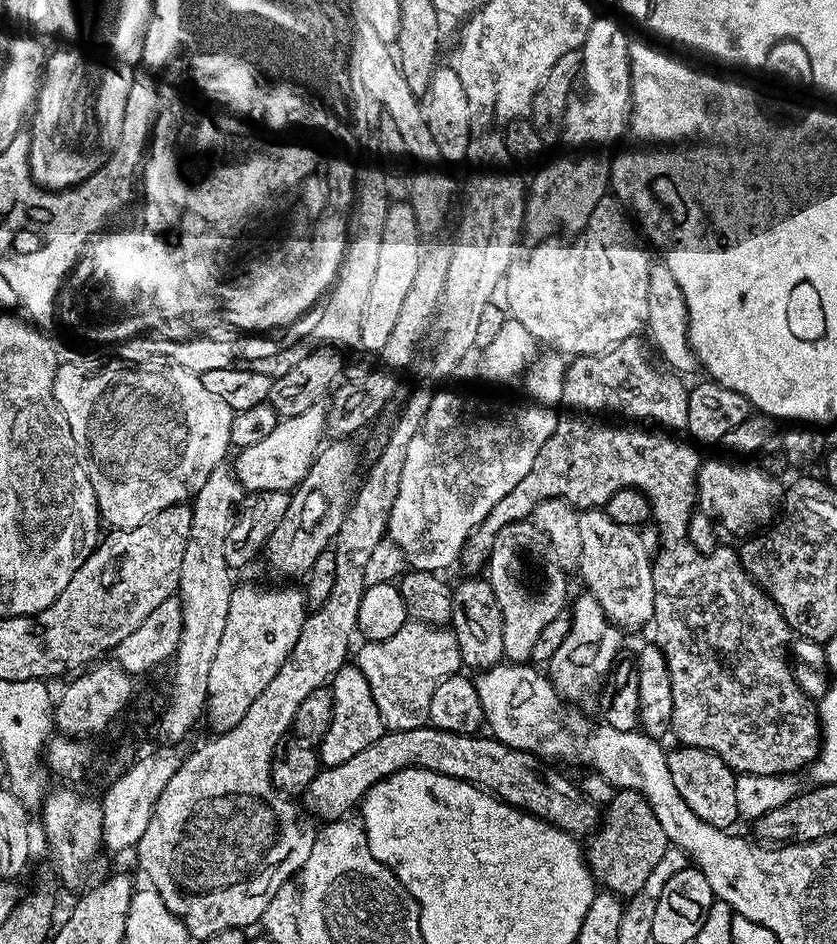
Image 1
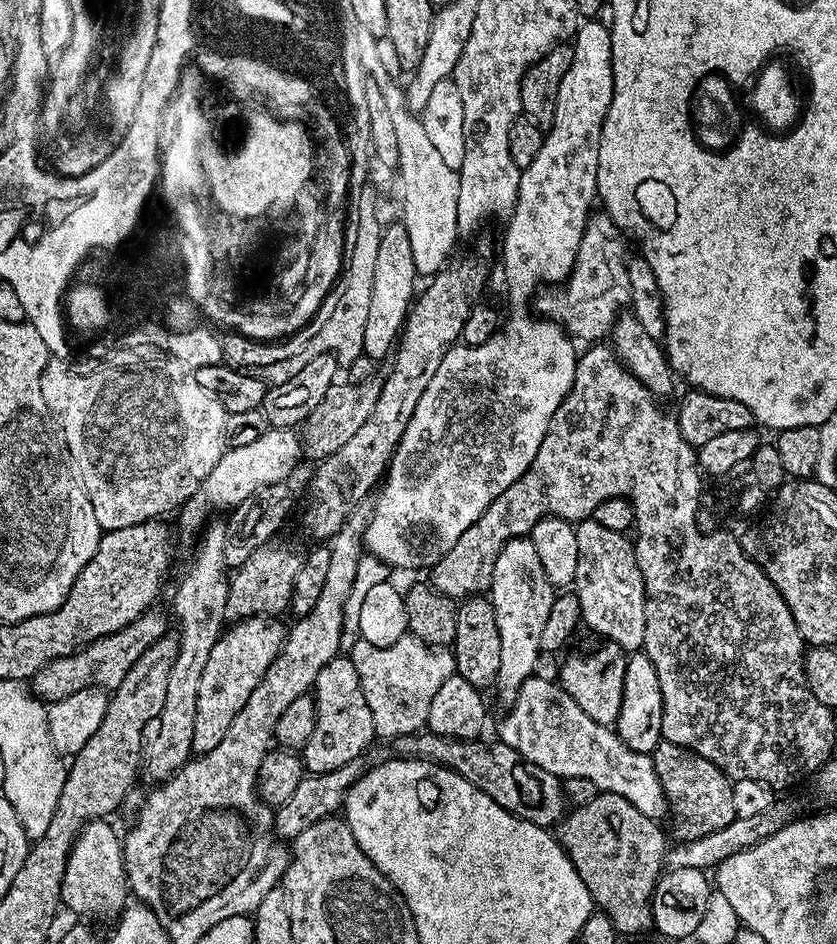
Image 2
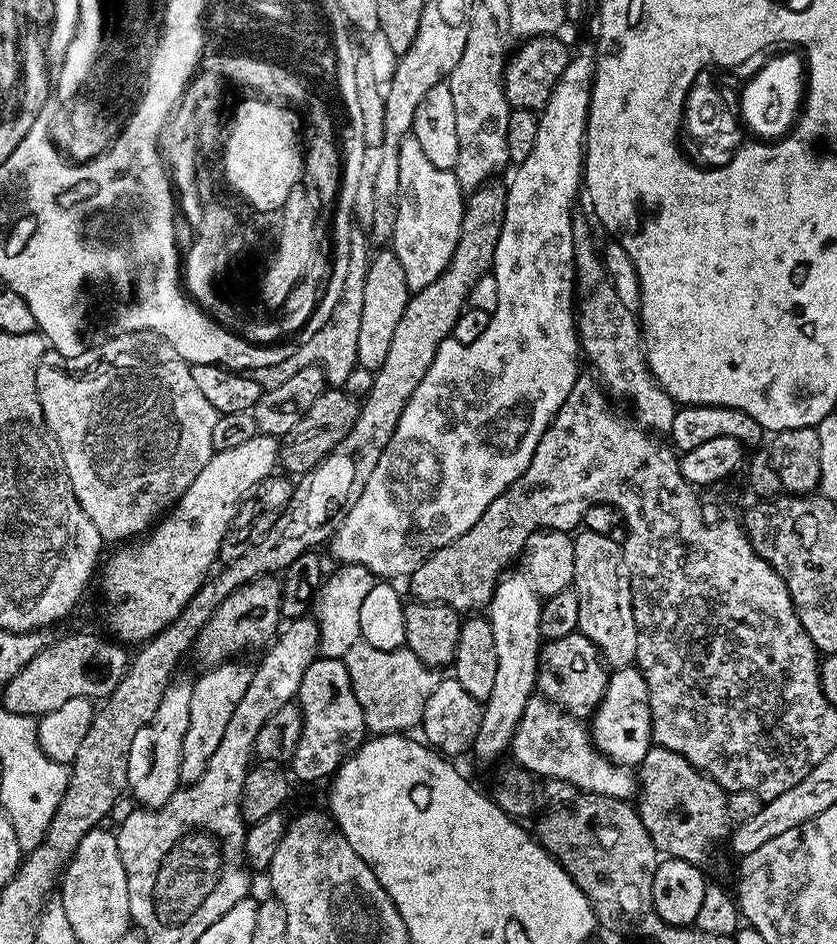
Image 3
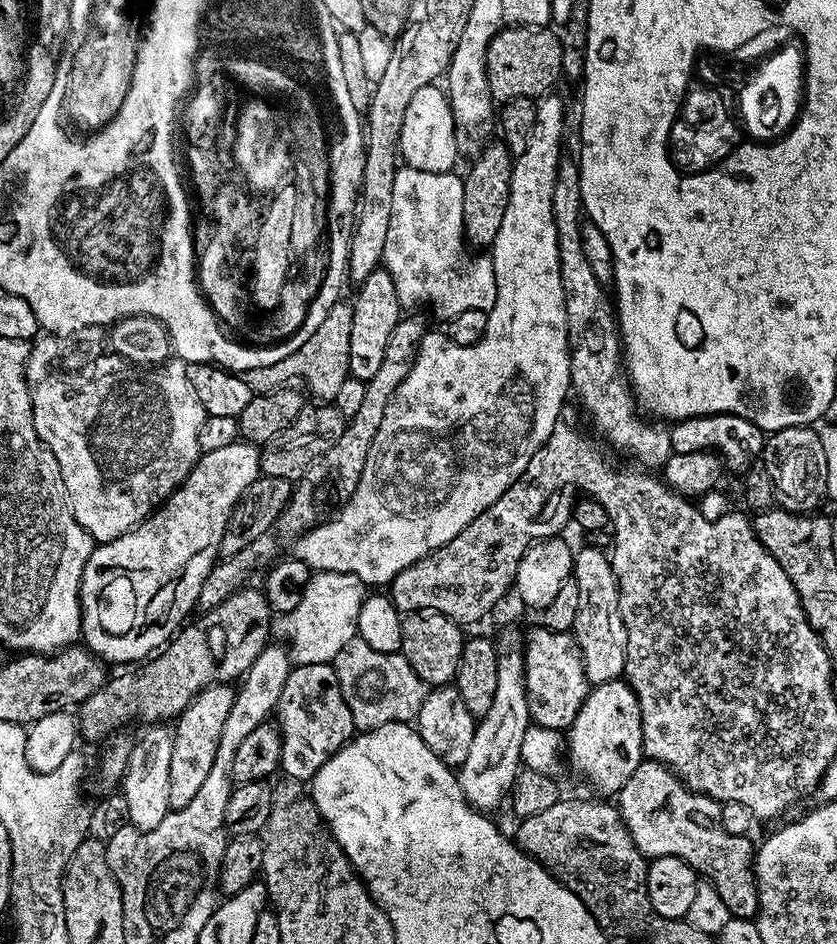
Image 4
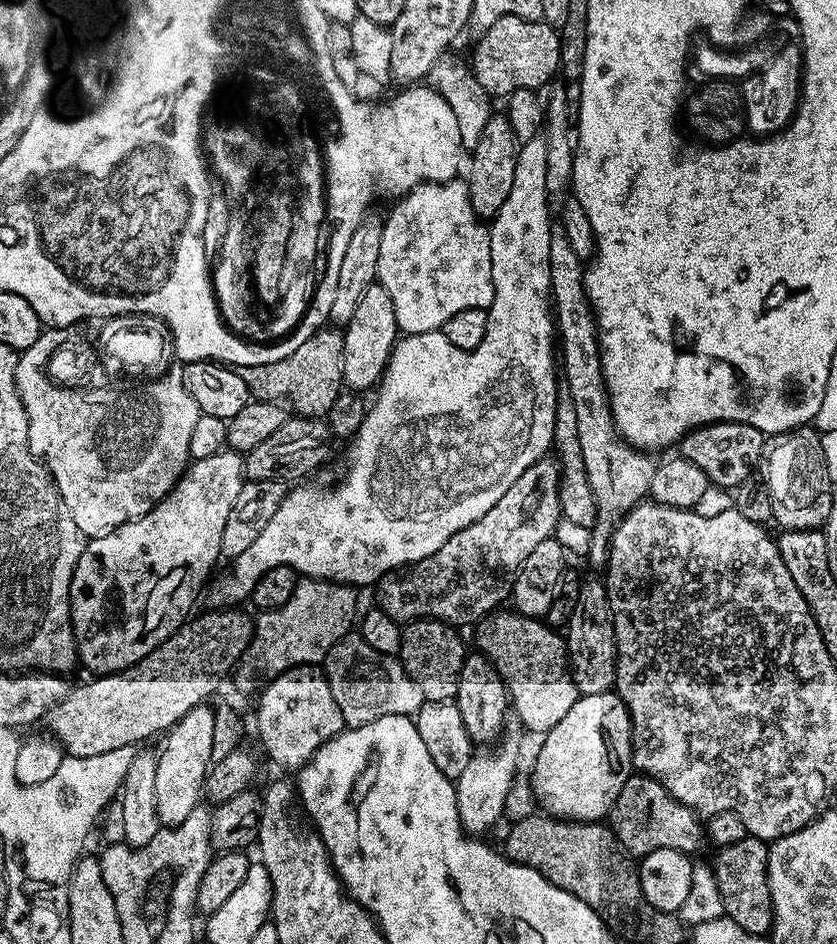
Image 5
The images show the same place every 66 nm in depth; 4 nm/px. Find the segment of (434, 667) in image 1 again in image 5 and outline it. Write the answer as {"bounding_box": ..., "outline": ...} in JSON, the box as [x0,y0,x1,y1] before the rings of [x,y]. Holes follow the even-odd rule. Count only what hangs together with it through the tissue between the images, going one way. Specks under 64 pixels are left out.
{"bounding_box":[322,634,424,728],"outline":[[[349,634],[338,641],[322,661],[324,677],[330,682],[330,694],[342,710],[342,718],[349,728],[366,726],[374,718],[386,718],[390,714],[415,717],[424,704],[422,690],[406,674],[395,655],[379,653],[368,645],[360,634]]]}

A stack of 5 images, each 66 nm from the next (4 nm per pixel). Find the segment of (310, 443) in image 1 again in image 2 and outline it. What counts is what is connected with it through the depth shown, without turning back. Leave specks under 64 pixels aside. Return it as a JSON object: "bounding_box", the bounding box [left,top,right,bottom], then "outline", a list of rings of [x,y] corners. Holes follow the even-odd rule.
{"bounding_box":[179,427,302,533],"outline":[[[269,427],[262,438],[249,442],[247,446],[228,448],[220,455],[218,466],[210,470],[198,491],[179,509],[181,526],[188,532],[199,533],[209,523],[208,515],[212,508],[235,509],[237,504],[250,498],[262,486],[285,483],[299,460],[302,460],[302,440],[291,428]]]}

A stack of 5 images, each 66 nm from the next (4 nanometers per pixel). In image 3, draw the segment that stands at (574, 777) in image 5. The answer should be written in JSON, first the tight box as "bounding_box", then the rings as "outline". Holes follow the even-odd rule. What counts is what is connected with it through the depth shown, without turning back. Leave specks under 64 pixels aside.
{"bounding_box":[590,668,654,766],"outline":[[[618,668],[611,673],[600,707],[590,717],[590,735],[596,749],[618,766],[639,766],[646,758],[654,744],[652,710],[646,678],[639,668]]]}

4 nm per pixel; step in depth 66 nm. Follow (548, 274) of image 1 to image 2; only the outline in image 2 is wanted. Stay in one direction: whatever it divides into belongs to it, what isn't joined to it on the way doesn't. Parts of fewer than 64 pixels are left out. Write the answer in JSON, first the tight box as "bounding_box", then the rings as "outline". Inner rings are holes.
{"bounding_box":[539,210,632,342],"outline":[[[600,210],[589,215],[572,273],[563,281],[562,286],[553,287],[545,291],[548,293],[544,297],[539,297],[539,311],[545,317],[555,320],[577,341],[596,342],[599,336],[607,337],[612,325],[627,309],[624,307],[632,296],[632,288],[628,285],[628,264],[624,261],[624,243],[624,233],[607,212]]]}

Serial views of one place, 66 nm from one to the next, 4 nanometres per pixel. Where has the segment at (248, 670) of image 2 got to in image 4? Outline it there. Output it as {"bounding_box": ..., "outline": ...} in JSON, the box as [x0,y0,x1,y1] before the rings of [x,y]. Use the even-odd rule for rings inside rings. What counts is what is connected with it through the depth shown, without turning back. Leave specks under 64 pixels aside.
{"bounding_box":[169,683,236,810],"outline":[[[231,683],[211,684],[203,688],[188,703],[174,724],[174,754],[170,757],[170,800],[169,809],[175,810],[191,802],[194,794],[206,782],[206,774],[214,766],[218,754],[218,742],[222,738],[222,726],[230,715],[230,706],[234,706],[236,688]]]}

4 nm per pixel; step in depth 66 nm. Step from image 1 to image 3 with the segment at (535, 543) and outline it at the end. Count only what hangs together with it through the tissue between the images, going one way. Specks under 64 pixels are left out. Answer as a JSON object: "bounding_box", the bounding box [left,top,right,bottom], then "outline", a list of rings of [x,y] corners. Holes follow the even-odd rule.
{"bounding_box":[471,571,544,760],"outline":[[[513,571],[511,574],[505,575],[501,579],[500,583],[496,585],[494,594],[492,595],[492,600],[488,603],[486,609],[486,618],[490,622],[490,626],[494,630],[494,647],[498,653],[498,671],[494,677],[494,690],[490,690],[490,698],[483,705],[484,713],[482,714],[482,726],[478,730],[478,738],[472,744],[471,751],[476,752],[476,756],[480,760],[496,760],[500,755],[507,753],[512,746],[512,739],[514,734],[518,730],[518,724],[522,722],[522,716],[528,705],[528,700],[537,691],[536,687],[536,672],[540,669],[540,649],[542,647],[542,637],[540,634],[540,619],[542,618],[542,610],[544,609],[542,603],[542,597],[539,592],[536,591],[536,587],[532,584],[532,580],[523,571],[516,572]]]}

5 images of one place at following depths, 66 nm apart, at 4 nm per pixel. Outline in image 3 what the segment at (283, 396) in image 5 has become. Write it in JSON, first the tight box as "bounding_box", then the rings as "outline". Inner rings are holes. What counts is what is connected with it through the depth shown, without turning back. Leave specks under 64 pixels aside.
{"bounding_box":[250,226,370,390],"outline":[[[354,226],[350,230],[350,266],[346,270],[346,279],[342,282],[342,298],[338,298],[334,306],[334,314],[330,314],[330,322],[318,330],[318,334],[309,341],[293,347],[290,358],[278,362],[274,366],[262,366],[251,369],[250,375],[262,390],[282,386],[286,378],[294,378],[298,370],[315,364],[324,369],[324,378],[329,385],[342,386],[350,372],[357,367],[358,358],[358,326],[362,322],[362,294],[364,293],[364,279],[368,273],[370,259],[370,240],[365,229]]]}

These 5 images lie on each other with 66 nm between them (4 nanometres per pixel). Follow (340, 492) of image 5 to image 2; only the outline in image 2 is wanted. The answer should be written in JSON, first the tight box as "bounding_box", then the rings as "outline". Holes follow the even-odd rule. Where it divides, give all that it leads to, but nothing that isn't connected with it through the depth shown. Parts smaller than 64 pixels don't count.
{"bounding_box":[362,18,614,570],"outline":[[[600,18],[581,19],[580,25],[576,28],[572,49],[574,50],[574,62],[570,62],[570,70],[566,70],[566,75],[563,76],[561,84],[558,85],[552,124],[544,133],[542,150],[538,150],[538,155],[534,157],[534,162],[530,162],[530,166],[526,166],[521,171],[520,185],[518,186],[518,202],[514,206],[512,217],[506,222],[505,228],[508,229],[504,232],[504,280],[508,283],[508,300],[512,303],[512,317],[509,320],[507,317],[503,321],[502,327],[492,335],[490,342],[482,342],[482,346],[474,346],[473,348],[469,348],[467,344],[460,342],[444,355],[442,366],[438,366],[438,371],[434,373],[434,378],[430,378],[430,386],[426,386],[426,390],[422,393],[422,398],[418,398],[418,406],[414,406],[414,414],[406,426],[406,434],[402,434],[402,438],[396,447],[396,452],[388,464],[388,471],[382,477],[382,483],[378,488],[378,495],[375,497],[375,500],[377,499],[376,505],[370,508],[368,525],[362,537],[362,544],[371,555],[376,556],[382,562],[386,562],[389,569],[424,568],[424,570],[428,570],[431,569],[432,565],[437,564],[450,550],[450,546],[454,546],[454,542],[458,542],[458,538],[462,538],[462,534],[466,534],[466,530],[470,530],[470,526],[474,526],[474,522],[478,522],[478,518],[484,513],[486,506],[490,506],[490,502],[494,502],[494,498],[498,498],[498,494],[502,494],[502,490],[506,490],[506,486],[514,483],[527,470],[530,462],[534,462],[534,454],[538,454],[538,446],[542,446],[542,438],[550,426],[550,418],[554,418],[554,410],[558,410],[558,406],[564,401],[566,394],[572,388],[574,374],[576,373],[576,361],[578,359],[578,348],[575,348],[577,345],[574,343],[573,337],[569,336],[555,320],[541,318],[539,315],[536,315],[537,317],[531,316],[527,308],[528,299],[532,295],[534,295],[533,297],[537,295],[536,287],[539,284],[556,286],[567,280],[569,274],[572,273],[572,268],[576,264],[576,255],[582,242],[584,228],[588,224],[590,213],[593,211],[592,200],[594,204],[594,201],[597,199],[596,183],[598,182],[600,131],[604,128],[604,119],[610,110],[612,91],[614,90],[614,78],[612,77],[612,33],[609,25],[605,21],[603,24]]]}

